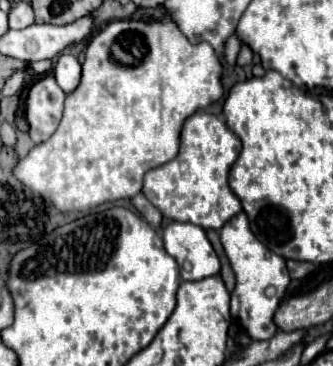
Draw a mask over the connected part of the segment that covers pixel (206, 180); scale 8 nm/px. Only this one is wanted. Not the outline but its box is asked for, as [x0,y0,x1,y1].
[143,111,241,229]

